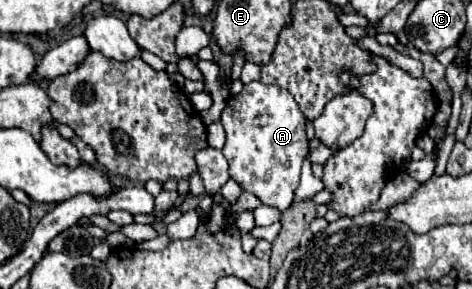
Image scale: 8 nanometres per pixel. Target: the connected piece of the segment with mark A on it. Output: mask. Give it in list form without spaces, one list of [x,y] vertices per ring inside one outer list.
[[[262,82],[244,84],[240,94],[226,100],[220,122],[226,130],[222,154],[230,164],[230,178],[246,192],[258,196],[262,204],[280,210],[290,208],[300,182],[300,166],[308,154],[306,118],[292,94],[280,86]]]

